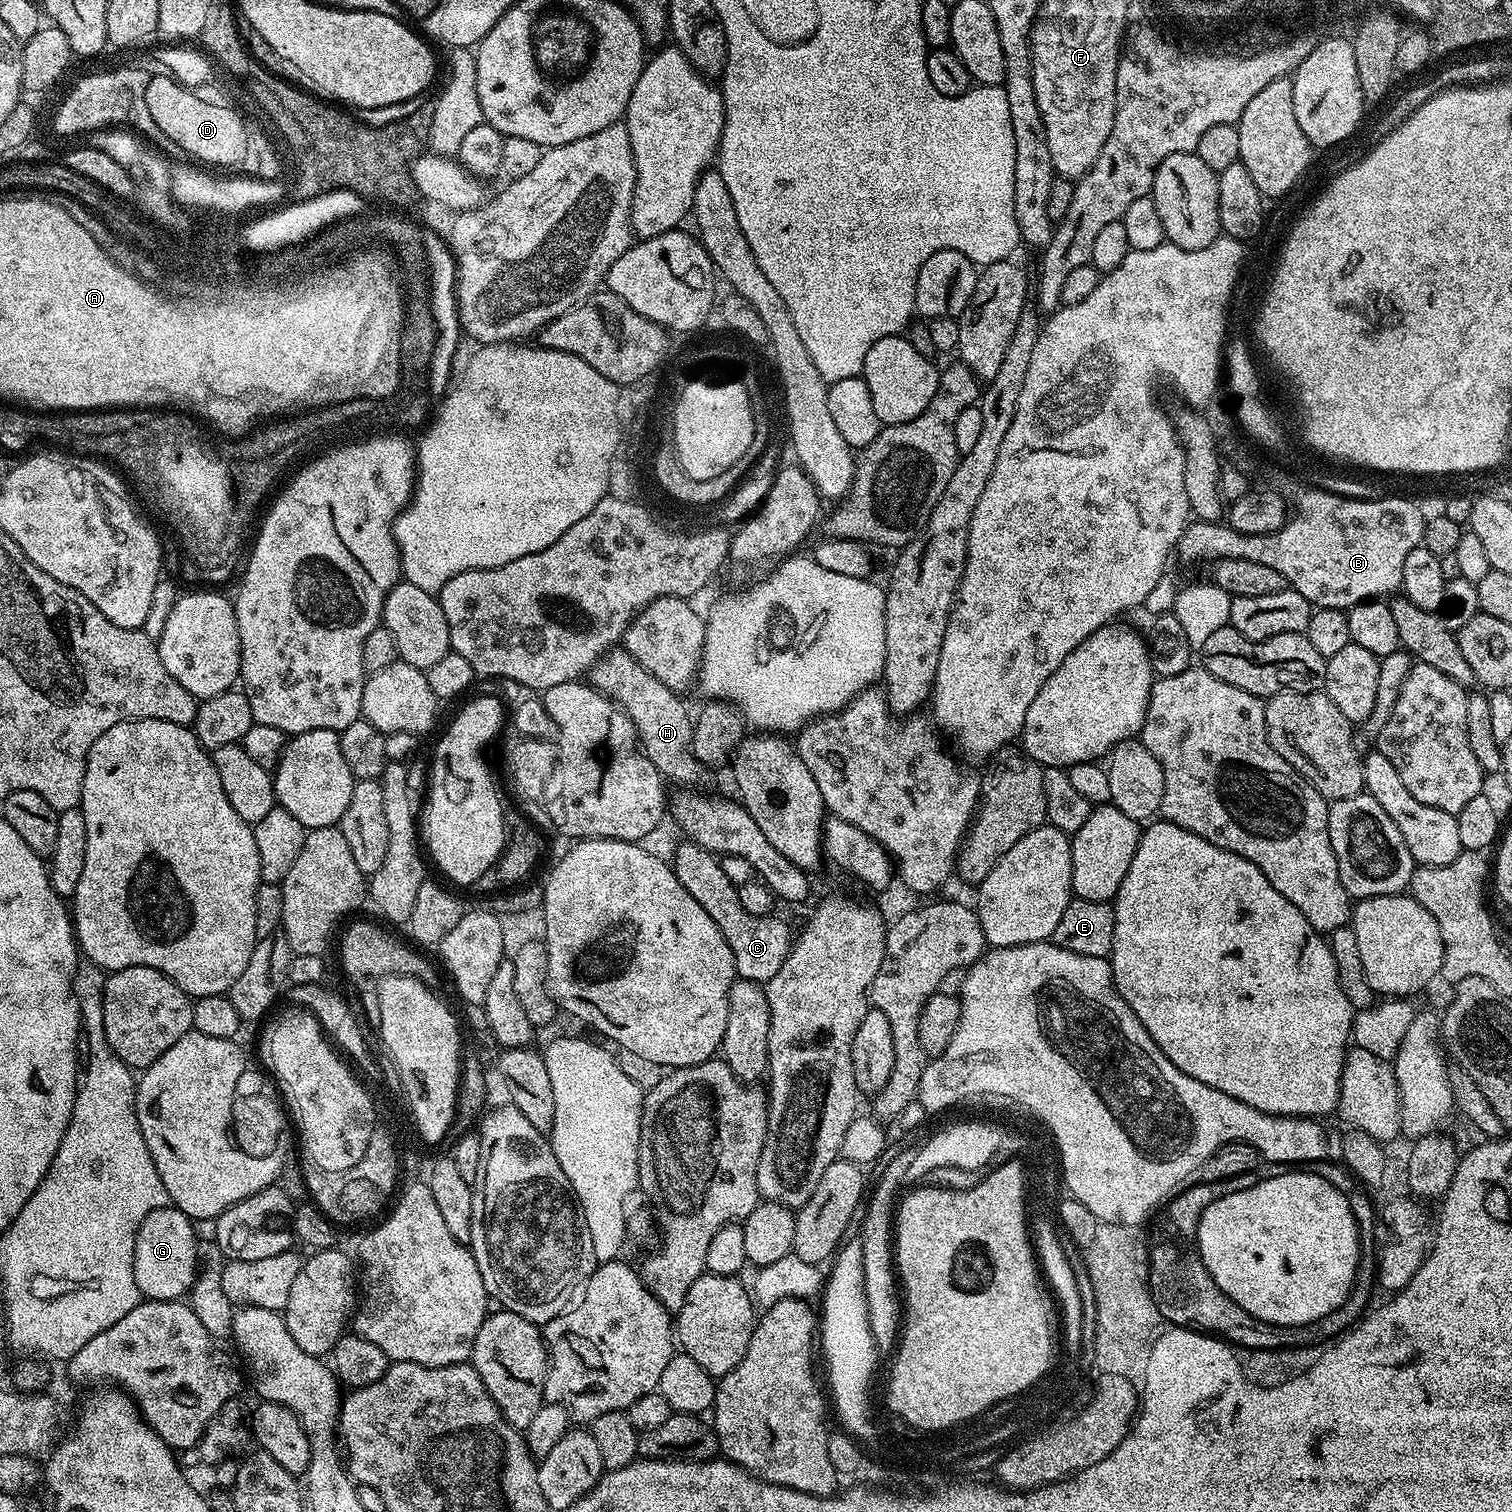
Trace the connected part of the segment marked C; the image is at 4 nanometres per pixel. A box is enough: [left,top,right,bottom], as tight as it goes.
[670,838,794,982]

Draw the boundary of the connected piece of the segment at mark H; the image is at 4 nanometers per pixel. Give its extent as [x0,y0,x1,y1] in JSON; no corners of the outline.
[587,646,706,786]

